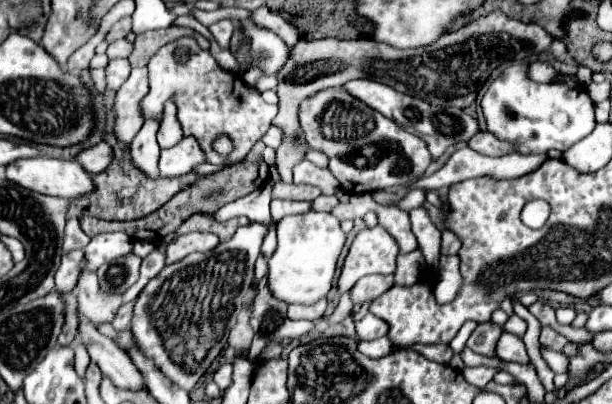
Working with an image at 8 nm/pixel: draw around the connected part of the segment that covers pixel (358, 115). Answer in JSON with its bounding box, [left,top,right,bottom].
[298,87,430,193]

